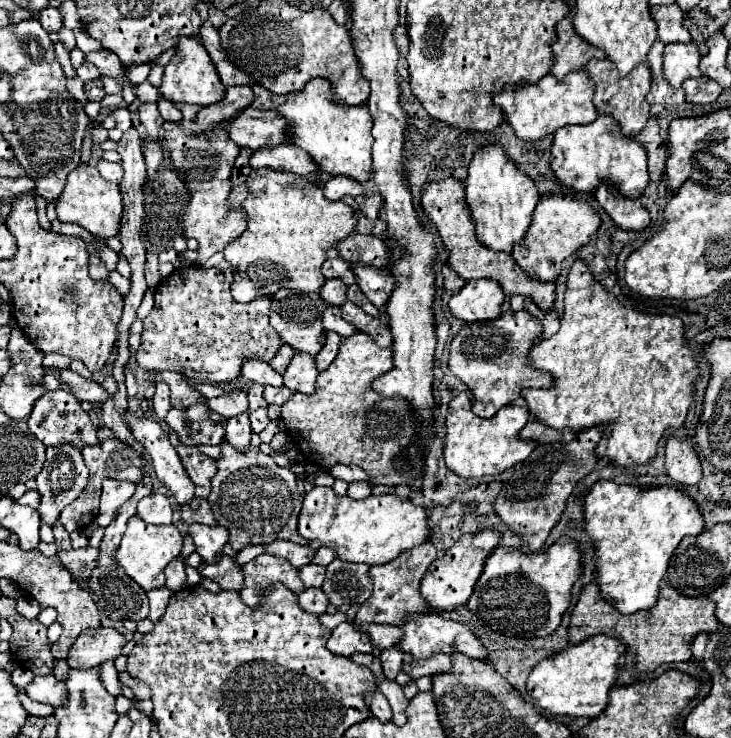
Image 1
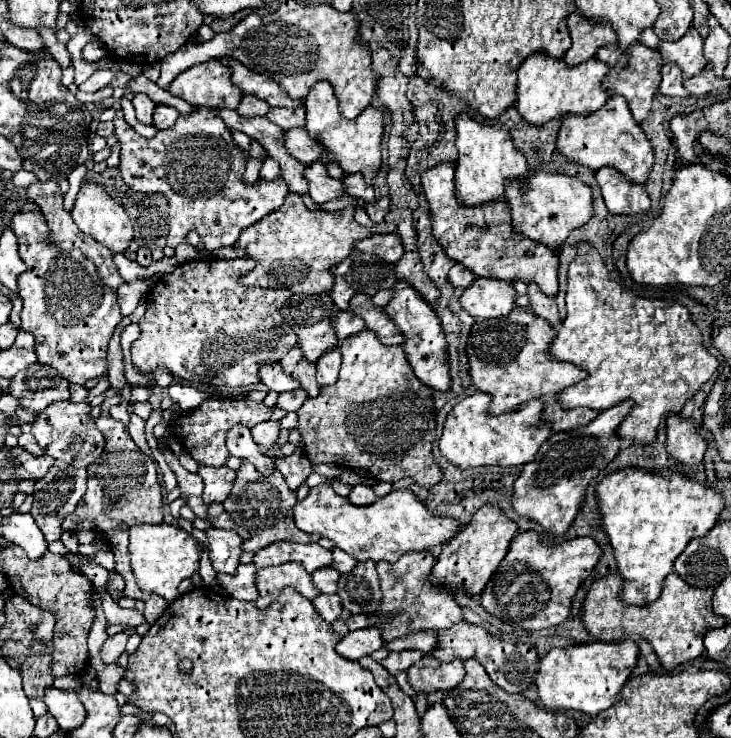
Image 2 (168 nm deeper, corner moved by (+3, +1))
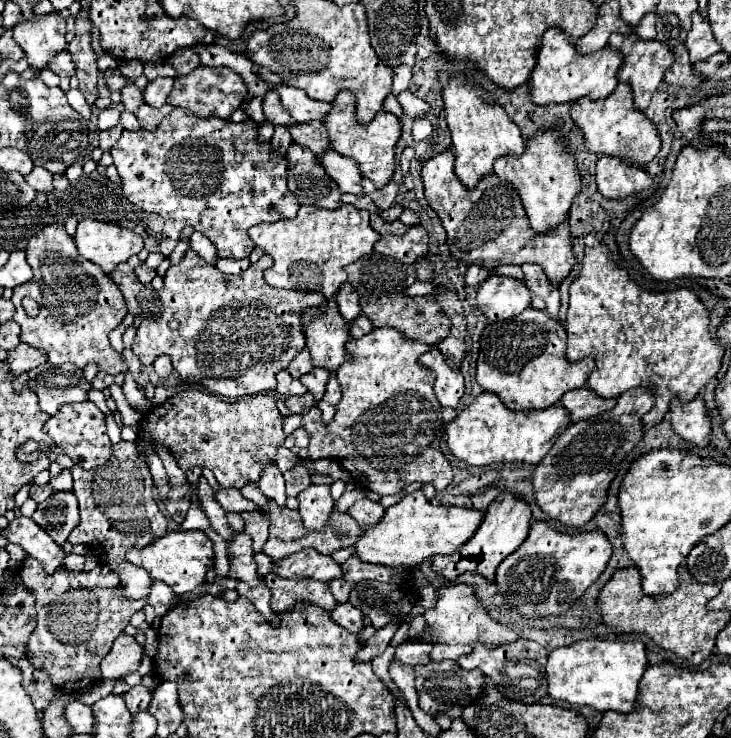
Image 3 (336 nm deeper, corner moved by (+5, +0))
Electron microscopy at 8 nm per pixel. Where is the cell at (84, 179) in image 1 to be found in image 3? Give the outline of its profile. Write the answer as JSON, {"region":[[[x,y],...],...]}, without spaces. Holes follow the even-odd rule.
{"region":[[[84,219],[76,229],[76,247],[80,255],[100,265],[108,275],[116,271],[118,263],[128,261],[144,249],[144,241],[134,231],[110,223],[96,223]]]}

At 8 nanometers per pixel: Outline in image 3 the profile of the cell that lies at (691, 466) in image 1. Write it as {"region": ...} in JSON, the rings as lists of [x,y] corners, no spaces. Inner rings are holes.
{"region":[[[698,395],[690,403],[682,403],[680,399],[672,399],[670,403],[670,423],[672,429],[686,441],[696,447],[706,447],[710,443],[712,421],[708,417],[704,399]]]}

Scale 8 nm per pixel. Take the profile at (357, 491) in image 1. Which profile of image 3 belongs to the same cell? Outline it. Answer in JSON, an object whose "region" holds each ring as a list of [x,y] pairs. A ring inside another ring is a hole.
{"region":[[[364,497],[364,499],[356,501],[356,503],[350,507],[350,513],[356,517],[356,521],[358,521],[364,529],[368,529],[368,527],[374,527],[376,523],[382,521],[382,517],[384,517],[384,507],[382,507],[380,503],[370,501],[368,497]]]}

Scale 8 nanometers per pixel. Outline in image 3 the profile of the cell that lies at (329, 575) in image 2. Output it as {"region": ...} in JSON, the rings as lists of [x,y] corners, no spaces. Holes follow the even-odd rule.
{"region":[[[334,579],[330,585],[330,591],[332,595],[336,597],[338,603],[348,603],[348,597],[350,597],[350,591],[354,589],[354,583],[352,581],[346,581],[346,579]]]}

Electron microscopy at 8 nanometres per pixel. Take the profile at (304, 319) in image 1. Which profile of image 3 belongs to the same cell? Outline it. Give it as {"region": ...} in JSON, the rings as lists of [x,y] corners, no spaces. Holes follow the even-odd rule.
{"region":[[[334,299],[326,303],[326,315],[318,317],[314,309],[306,309],[304,317],[310,317],[306,323],[306,347],[312,353],[312,361],[316,367],[336,371],[344,361],[350,359],[346,351],[350,323],[344,321]]]}

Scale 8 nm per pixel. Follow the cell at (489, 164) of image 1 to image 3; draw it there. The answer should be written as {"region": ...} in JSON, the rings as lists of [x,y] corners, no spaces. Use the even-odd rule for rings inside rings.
{"region":[[[462,77],[448,79],[442,87],[442,99],[446,123],[452,135],[452,151],[456,155],[456,175],[466,187],[476,187],[484,175],[492,173],[494,159],[504,155],[520,155],[524,151],[524,139],[518,125],[476,81]]]}

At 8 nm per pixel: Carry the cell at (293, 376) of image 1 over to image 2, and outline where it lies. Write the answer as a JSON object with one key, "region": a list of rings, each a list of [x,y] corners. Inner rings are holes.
{"region":[[[300,360],[298,362],[298,366],[296,366],[296,370],[292,372],[292,376],[300,382],[300,388],[304,388],[306,392],[308,392],[308,396],[316,396],[318,392],[320,392],[320,386],[318,386],[318,382],[316,382],[316,378],[314,378],[314,364],[312,362],[306,362],[306,360]]]}

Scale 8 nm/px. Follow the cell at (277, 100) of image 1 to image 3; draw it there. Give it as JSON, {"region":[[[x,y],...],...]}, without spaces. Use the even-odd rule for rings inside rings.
{"region":[[[308,121],[308,123],[300,123],[294,127],[288,127],[288,131],[292,133],[292,139],[300,145],[308,145],[314,153],[322,153],[330,149],[330,139],[328,139],[328,131],[320,121]]]}

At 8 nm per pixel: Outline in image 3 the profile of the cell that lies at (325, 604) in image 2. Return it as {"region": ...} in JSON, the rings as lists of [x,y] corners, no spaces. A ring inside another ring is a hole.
{"region":[[[350,603],[338,605],[336,611],[332,611],[332,619],[334,619],[340,627],[348,629],[348,631],[354,633],[354,635],[364,629],[364,613],[362,613],[360,609],[352,607]]]}

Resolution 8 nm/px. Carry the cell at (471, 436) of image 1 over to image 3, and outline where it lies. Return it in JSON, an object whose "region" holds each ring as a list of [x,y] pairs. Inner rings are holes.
{"region":[[[484,391],[448,423],[446,435],[452,455],[470,465],[490,465],[498,461],[538,465],[558,439],[560,431],[570,427],[570,423],[570,413],[562,405],[544,411],[512,411],[504,407],[498,395]]]}

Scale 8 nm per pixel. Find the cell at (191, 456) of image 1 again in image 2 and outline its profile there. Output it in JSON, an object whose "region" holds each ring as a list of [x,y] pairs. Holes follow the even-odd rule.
{"region":[[[198,466],[198,476],[204,480],[204,494],[202,494],[204,504],[226,500],[226,496],[232,490],[234,470],[230,470],[226,466],[218,466],[218,468]]]}

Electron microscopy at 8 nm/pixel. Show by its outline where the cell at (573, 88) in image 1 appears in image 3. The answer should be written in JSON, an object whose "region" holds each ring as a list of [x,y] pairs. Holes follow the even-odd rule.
{"region":[[[550,27],[542,37],[542,45],[538,51],[538,63],[530,77],[532,101],[536,101],[536,105],[548,105],[548,103],[570,103],[582,97],[604,99],[618,85],[616,73],[622,61],[624,61],[622,53],[612,47],[602,47],[596,53],[582,55],[576,51],[574,41],[562,29]]]}

